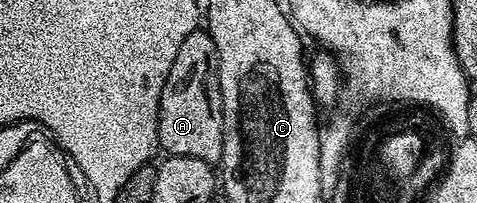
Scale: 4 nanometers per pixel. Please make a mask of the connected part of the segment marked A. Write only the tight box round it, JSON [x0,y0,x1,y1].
[158,29,224,165]

